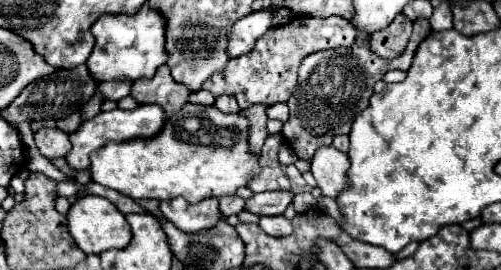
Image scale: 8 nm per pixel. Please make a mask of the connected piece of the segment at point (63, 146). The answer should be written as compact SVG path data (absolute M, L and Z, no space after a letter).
M43 128L43 130L35 132L35 144L47 160L65 158L67 152L71 150L69 136L59 128Z

